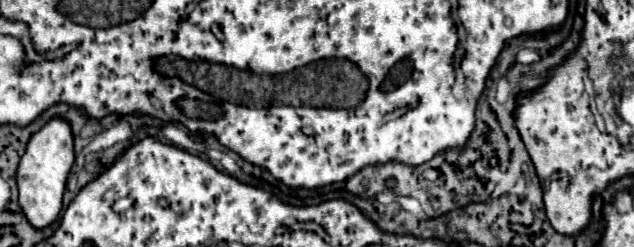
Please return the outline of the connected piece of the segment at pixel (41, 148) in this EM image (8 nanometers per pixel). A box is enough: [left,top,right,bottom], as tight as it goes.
[18,117,74,229]

